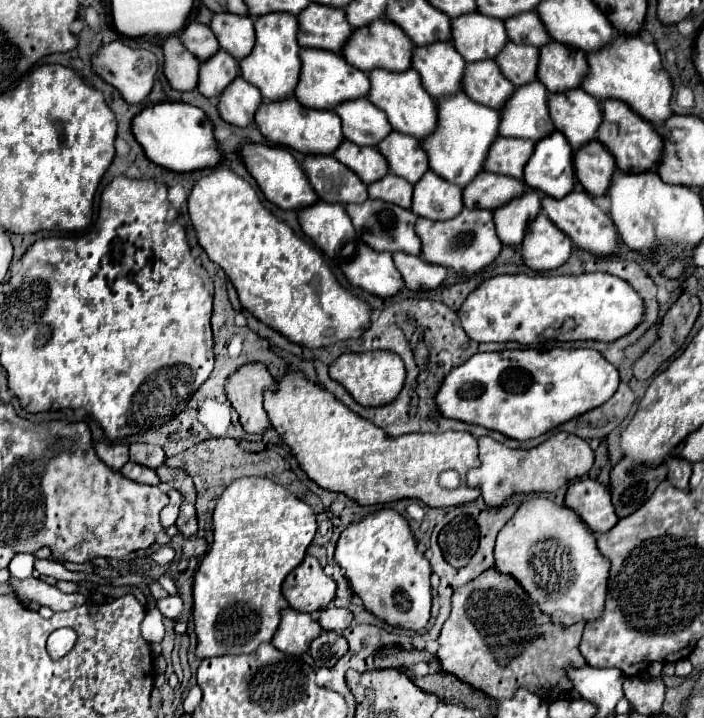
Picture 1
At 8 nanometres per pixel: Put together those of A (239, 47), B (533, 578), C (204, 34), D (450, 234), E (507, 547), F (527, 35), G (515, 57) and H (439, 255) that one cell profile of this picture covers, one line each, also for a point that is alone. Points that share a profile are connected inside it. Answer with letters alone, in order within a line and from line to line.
A
B E
C
D H
F
G

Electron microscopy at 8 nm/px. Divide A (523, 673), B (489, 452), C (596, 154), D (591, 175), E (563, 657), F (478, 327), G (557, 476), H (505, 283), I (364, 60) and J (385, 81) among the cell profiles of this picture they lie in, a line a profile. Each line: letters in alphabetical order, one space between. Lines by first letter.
A E
B G
C D
F H
I
J

